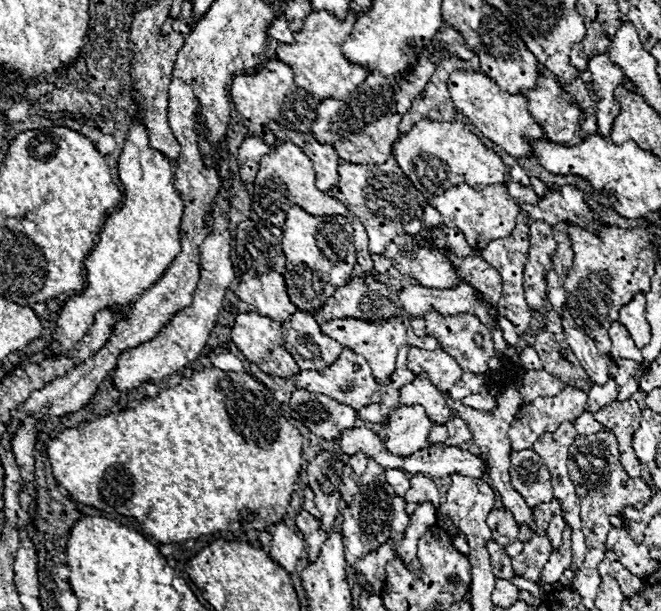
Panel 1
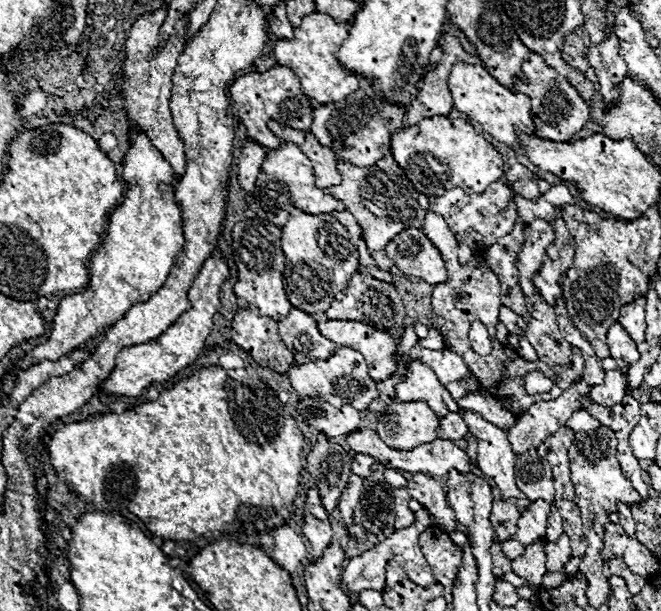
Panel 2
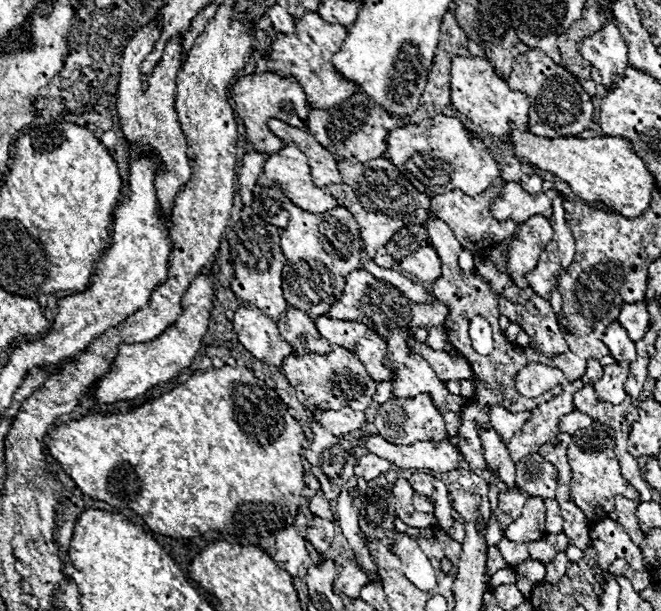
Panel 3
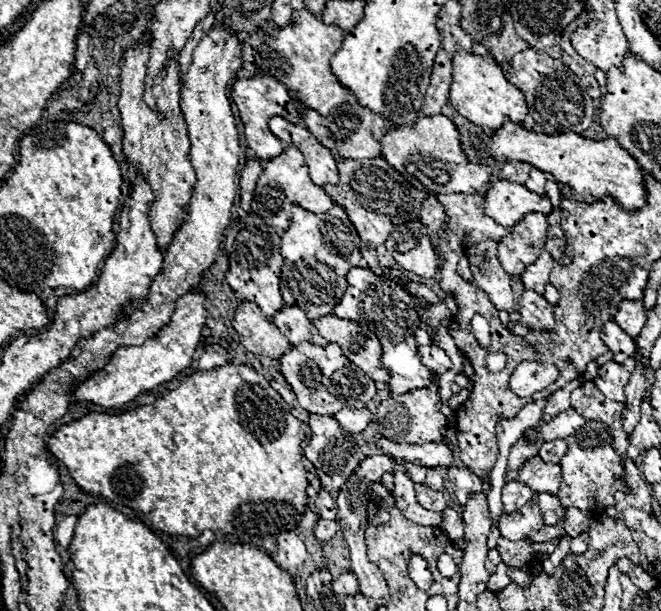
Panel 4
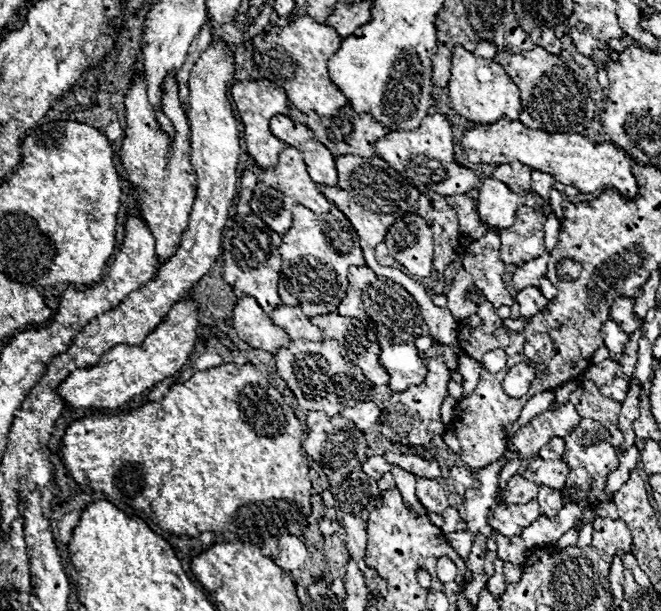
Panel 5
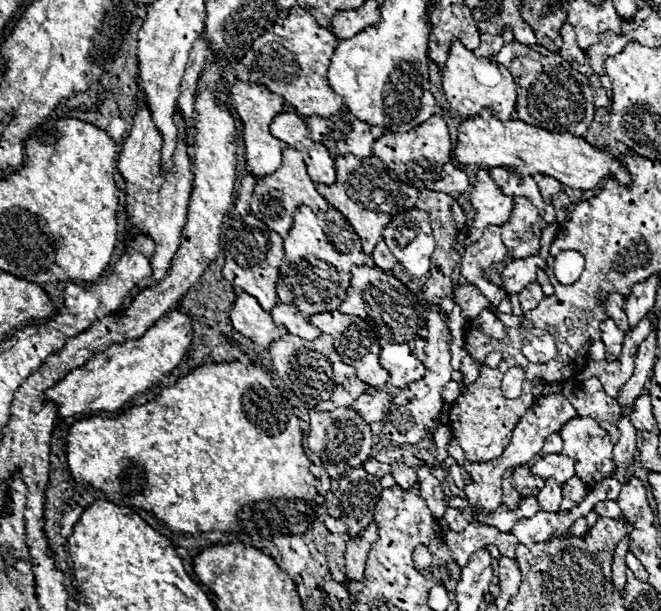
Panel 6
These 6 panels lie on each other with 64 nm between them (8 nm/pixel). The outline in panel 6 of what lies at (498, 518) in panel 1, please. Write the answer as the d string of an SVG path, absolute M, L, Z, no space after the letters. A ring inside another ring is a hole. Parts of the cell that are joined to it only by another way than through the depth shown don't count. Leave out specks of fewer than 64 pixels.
M518 466L514 470L512 476L512 486L520 492L520 498L530 498L530 496L538 496L538 492L544 486L544 480L538 480L534 476L530 476L530 470L526 466Z

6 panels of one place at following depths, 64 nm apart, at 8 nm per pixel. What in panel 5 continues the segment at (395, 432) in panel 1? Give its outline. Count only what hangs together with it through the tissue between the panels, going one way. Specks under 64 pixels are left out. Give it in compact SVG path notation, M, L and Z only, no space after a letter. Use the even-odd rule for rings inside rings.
M434 358L426 362L428 368L428 378L420 386L424 388L422 392L398 392L392 394L386 402L382 402L382 416L380 416L380 432L390 440L398 444L412 444L412 446L422 446L430 442L432 438L438 438L446 432L446 426L440 418L440 406L446 396L446 384L448 384L448 368L442 358Z

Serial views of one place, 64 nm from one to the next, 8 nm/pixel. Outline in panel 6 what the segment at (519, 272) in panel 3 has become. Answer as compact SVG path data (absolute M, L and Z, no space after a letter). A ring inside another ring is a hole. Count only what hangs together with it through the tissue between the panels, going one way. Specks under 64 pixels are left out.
M518 198L510 224L502 226L502 242L506 246L506 256L512 260L536 256L540 252L542 228L546 226L544 218L532 206L528 198Z

